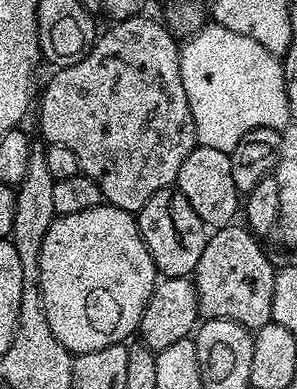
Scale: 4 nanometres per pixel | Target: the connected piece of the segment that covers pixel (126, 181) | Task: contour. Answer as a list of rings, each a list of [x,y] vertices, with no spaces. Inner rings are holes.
[[[145,17],[114,21],[110,30],[98,33],[93,47],[79,61],[60,67],[41,94],[41,115],[37,118],[44,141],[63,144],[63,148],[75,152],[81,173],[99,184],[102,199],[110,206],[130,212],[141,210],[155,192],[170,189],[176,183],[179,168],[183,168],[183,160],[198,145],[183,88],[178,39],[164,21]]]

